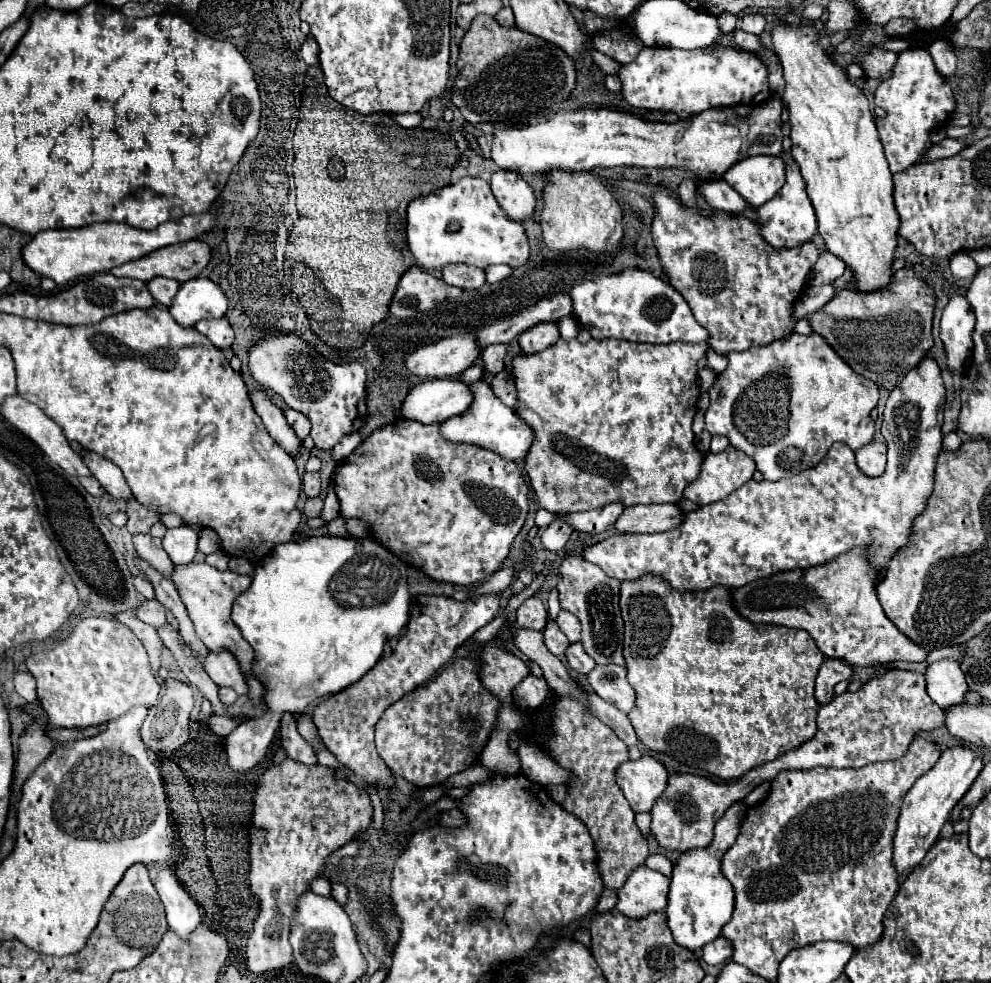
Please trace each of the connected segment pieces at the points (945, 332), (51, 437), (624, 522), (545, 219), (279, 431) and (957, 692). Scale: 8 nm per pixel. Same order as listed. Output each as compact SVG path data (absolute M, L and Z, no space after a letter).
M955 292L943 310L941 318L941 340L949 358L949 368L963 372L971 356L971 334L975 328L975 314L965 294Z
M13 394L13 396L5 398L5 402L1 402L1 414L3 414L13 426L17 426L25 436L29 436L29 438L51 458L51 462L55 462L57 466L61 466L67 474L73 474L73 476L89 476L89 474L91 474L89 468L83 464L81 456L69 448L69 442L67 442L67 438L63 436L63 430L61 430L49 416L45 416L45 412L43 412L41 408L37 408L35 404L25 402L19 394Z
M637 504L623 510L621 518L613 524L617 532L665 532L673 526L679 526L683 512L677 504Z
M551 170L547 176L549 182L543 190L543 208L541 208L541 228L543 242L551 250L575 250L591 248L591 252L615 252L623 238L621 226L621 206L613 194L605 188L599 176L593 170L581 174L569 174L569 170Z
M253 390L253 392L249 392L249 398L251 398L251 404L253 404L255 412L261 416L267 432L275 438L275 442L279 446L283 446L293 456L299 450L301 442L293 434L293 430L287 424L283 412L269 400L269 394L265 390Z
M943 658L933 664L927 664L925 682L927 682L929 698L941 708L949 708L965 702L965 694L969 686L965 682L965 676L957 660Z

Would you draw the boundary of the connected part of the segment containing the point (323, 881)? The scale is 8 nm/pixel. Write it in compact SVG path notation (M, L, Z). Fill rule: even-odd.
M317 878L310 883L310 889L315 894L333 898L331 894L331 882L326 878Z

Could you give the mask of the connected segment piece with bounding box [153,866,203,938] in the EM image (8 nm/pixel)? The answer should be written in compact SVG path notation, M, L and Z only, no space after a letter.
M161 866L153 884L165 906L169 928L177 936L187 938L187 934L199 926L203 908L189 896L179 878L175 878L175 870L171 866Z

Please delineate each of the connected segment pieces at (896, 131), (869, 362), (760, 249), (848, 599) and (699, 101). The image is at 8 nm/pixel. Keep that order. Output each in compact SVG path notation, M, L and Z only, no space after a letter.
M925 48L901 52L895 68L889 78L885 78L877 92L875 104L885 110L883 118L875 118L879 138L885 148L885 156L893 174L907 170L917 164L925 152L933 146L931 132L949 120L949 114L955 110L957 100L953 96L951 84L937 72L933 58Z
M903 268L893 276L893 284L887 286L883 292L857 292L857 290L843 290L831 302L827 302L821 310L811 314L809 322L813 332L823 336L833 350L861 376L873 380L877 386L893 390L901 384L905 374L917 366L925 354L933 348L933 310L935 310L935 290L923 282L913 270Z
M667 190L655 196L655 218L653 218L653 242L657 248L657 258L669 284L685 298L691 306L695 320L709 332L709 348L717 354L727 356L729 352L741 352L749 346L767 346L769 342L787 338L793 334L795 300L803 294L809 274L819 258L819 250L813 242L805 242L791 250L777 250L769 246L761 234L759 226L741 216L729 216L721 210L713 210L713 218L705 218L699 212L683 206L679 198Z
M855 548L825 566L779 572L735 588L731 590L731 604L753 624L761 622L807 630L825 658L843 660L853 668L891 660L923 662L925 650L915 642L909 642L909 638L905 638L905 634L901 634L885 616L873 590L873 576L875 572L865 558L865 550Z
M709 46L697 50L643 48L639 56L623 64L617 72L623 100L633 108L675 112L679 118L691 118L709 108L761 104L769 98L765 64L751 52Z

